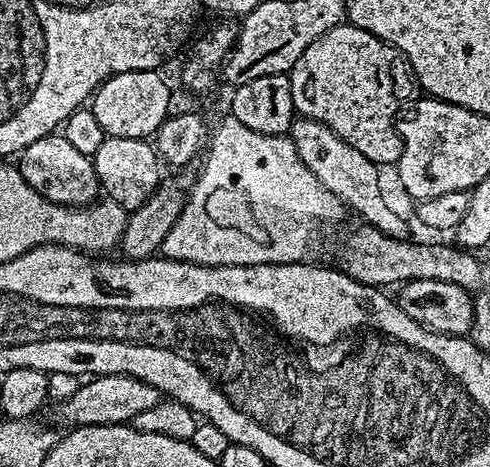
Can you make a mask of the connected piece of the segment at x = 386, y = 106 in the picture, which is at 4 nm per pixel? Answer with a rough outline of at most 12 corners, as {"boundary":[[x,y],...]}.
{"boundary":[[355,24],[289,75],[298,115],[398,165],[403,53]]}

